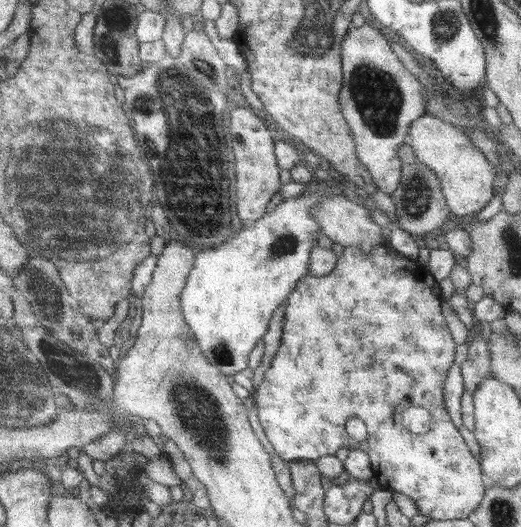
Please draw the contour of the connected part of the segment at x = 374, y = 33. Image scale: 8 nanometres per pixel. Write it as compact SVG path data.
M370 25L352 27L342 38L340 46L340 114L351 130L354 150L361 165L370 173L377 190L390 195L400 180L402 162L396 156L396 150L404 143L409 124L426 113L427 91L413 74L403 68L380 31Z

